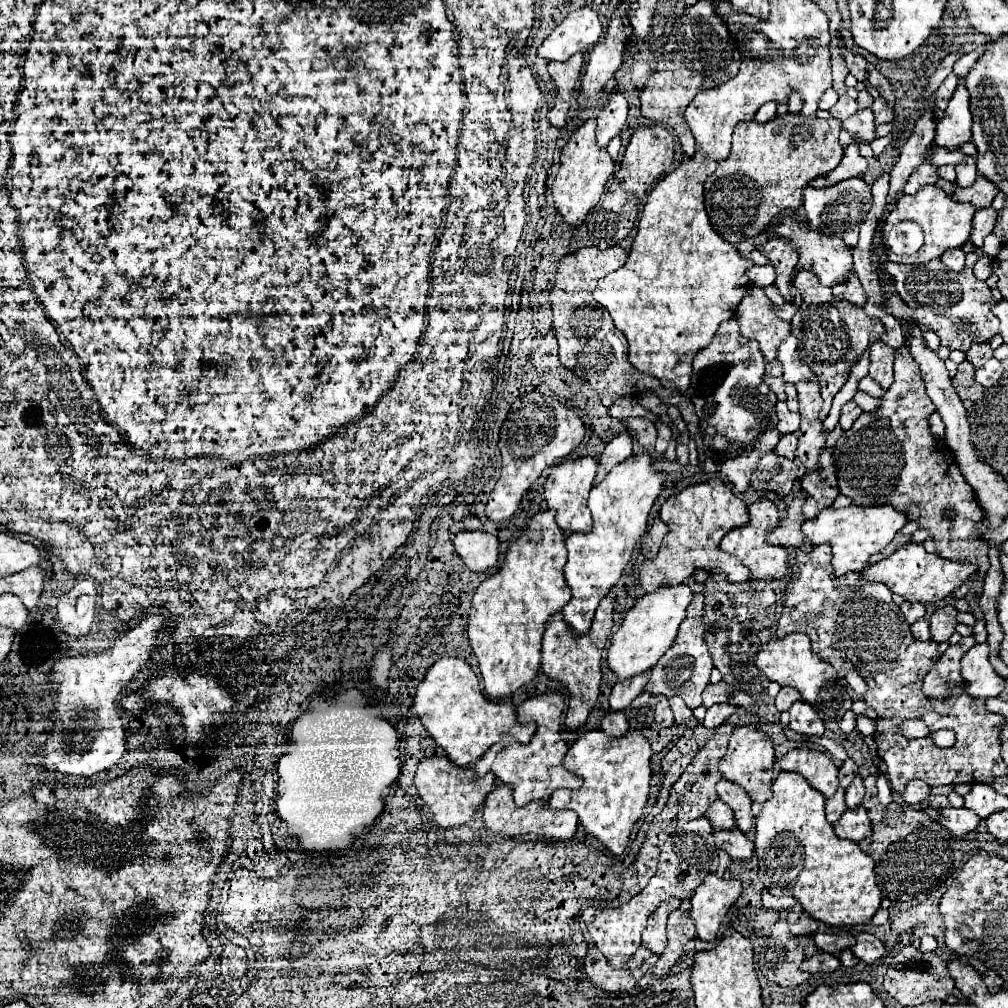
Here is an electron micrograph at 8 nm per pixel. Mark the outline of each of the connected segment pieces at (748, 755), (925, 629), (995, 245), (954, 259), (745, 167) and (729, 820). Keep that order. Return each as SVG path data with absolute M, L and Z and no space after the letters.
M736 728L730 736L728 742L728 750L720 760L720 772L726 780L736 782L738 786L742 786L748 796L756 802L766 802L772 798L772 780L774 780L774 746L772 740L762 732L762 730L754 730L754 728Z
M918 620L918 622L914 622L912 624L912 634L914 634L914 638L918 638L918 640L930 640L932 636L930 636L930 622L928 620Z
M990 234L984 238L984 246L982 250L990 256L990 258L996 258L996 254L1000 252L1000 240L996 238L996 234Z
M956 248L956 250L948 250L940 256L940 260L944 262L946 268L950 270L964 270L964 258L966 254L962 252L962 248Z
M798 114L776 116L766 124L738 122L732 136L732 152L722 160L714 174L704 182L706 212L712 228L730 244L742 238L754 238L774 220L774 216L788 208L798 208L802 202L802 188L816 176L834 170L844 154L838 142L840 120L806 118Z
M716 800L716 802L706 810L706 818L708 818L710 824L716 826L716 828L734 828L734 826L736 826L732 810L730 810L722 800Z

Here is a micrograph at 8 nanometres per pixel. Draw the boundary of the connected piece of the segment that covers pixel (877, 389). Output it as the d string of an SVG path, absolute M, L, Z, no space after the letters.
M869 375L859 381L858 390L863 391L874 398L881 398L885 394L882 387Z

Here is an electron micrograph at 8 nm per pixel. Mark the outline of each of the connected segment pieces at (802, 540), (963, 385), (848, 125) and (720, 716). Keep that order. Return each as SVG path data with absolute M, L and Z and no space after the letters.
M802 494L802 498L798 498L796 502L792 502L792 506L788 508L788 516L780 522L780 526L776 530L772 530L768 534L768 542L782 546L782 548L800 548L804 550L812 550L812 542L808 542L808 538L802 534L800 526L804 522L804 514L802 514L802 506L806 502L808 494Z
M964 360L962 364L958 364L958 372L952 378L952 386L954 386L956 394L962 400L978 402L984 396L984 388L974 380L974 366L968 360Z
M858 108L850 118L842 120L842 128L862 142L874 140L874 114L870 108Z
M714 704L712 708L708 708L706 718L702 720L702 726L706 728L718 728L732 712L736 712L736 706L726 706L726 704Z

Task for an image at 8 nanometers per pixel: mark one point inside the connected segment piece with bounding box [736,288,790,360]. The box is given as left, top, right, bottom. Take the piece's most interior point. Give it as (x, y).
(758, 321)

